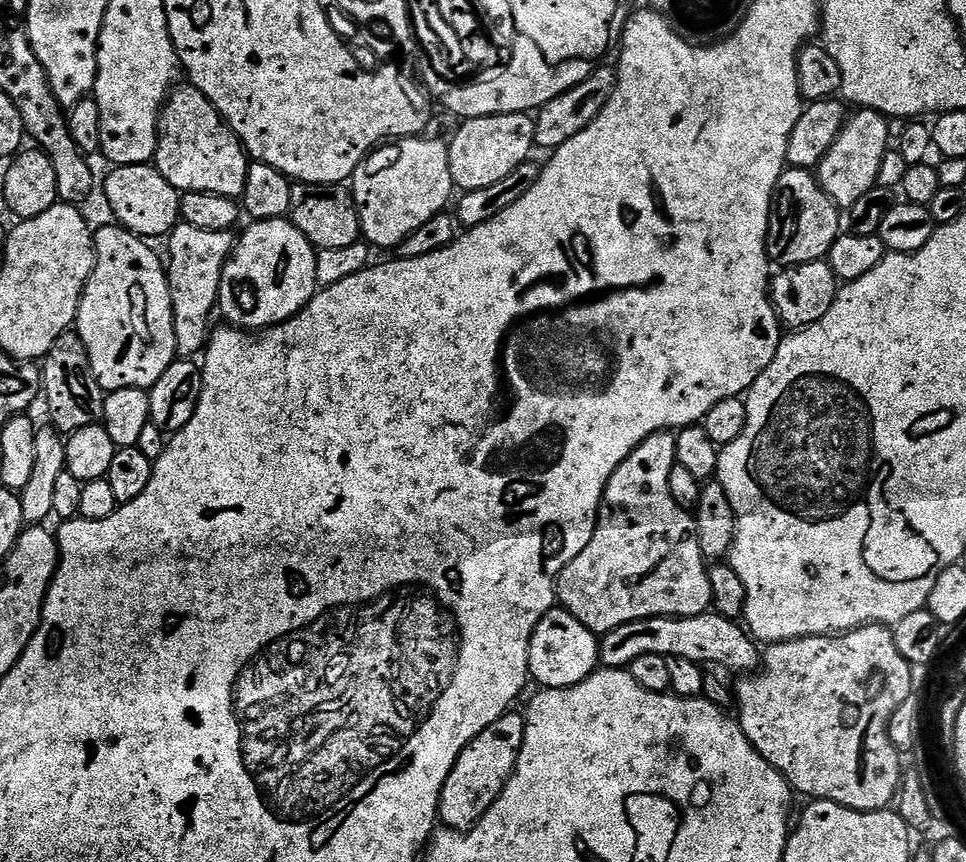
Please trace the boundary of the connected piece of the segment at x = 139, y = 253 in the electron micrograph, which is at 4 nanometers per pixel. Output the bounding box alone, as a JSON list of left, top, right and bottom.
[74,222,177,393]

